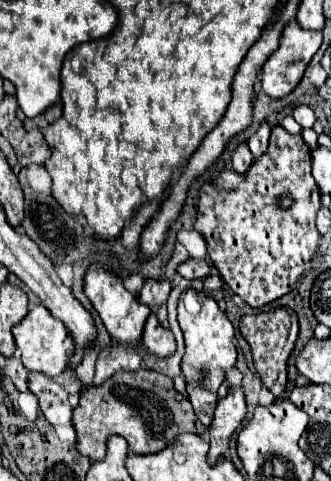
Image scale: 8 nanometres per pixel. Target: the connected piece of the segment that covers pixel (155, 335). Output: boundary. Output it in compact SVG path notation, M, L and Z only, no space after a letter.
M151 313L147 317L147 323L145 323L145 329L143 329L143 341L141 341L151 353L155 355L161 355L161 357L167 357L175 351L175 337L171 335L169 329L161 327L155 313Z

